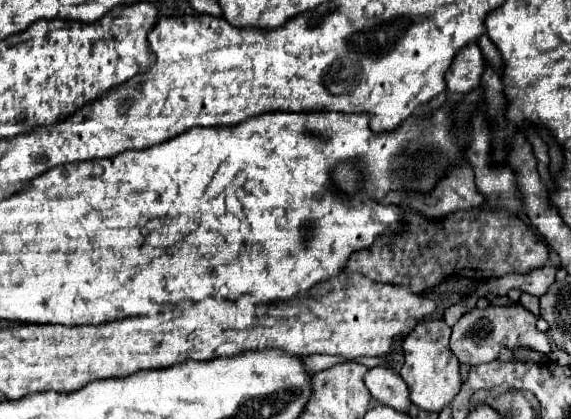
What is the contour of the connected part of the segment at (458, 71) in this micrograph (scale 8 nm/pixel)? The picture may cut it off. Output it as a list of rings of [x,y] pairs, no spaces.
[[[477,43],[465,45],[453,59],[445,73],[447,89],[451,93],[471,93],[477,89],[485,69],[485,59]]]

